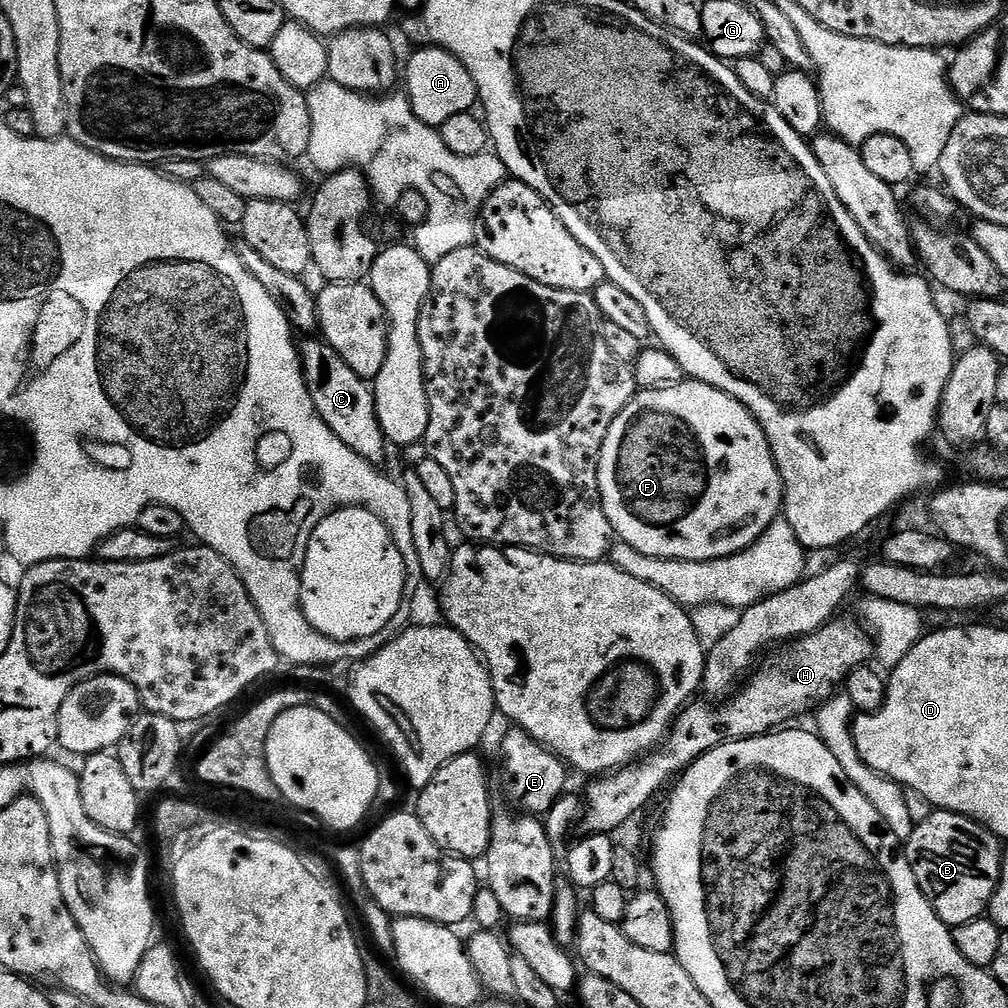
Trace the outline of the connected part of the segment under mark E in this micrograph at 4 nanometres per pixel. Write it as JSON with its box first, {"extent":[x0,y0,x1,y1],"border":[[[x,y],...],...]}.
{"extent":[500,726,570,817],"border":[[[515,726],[509,729],[500,744],[500,752],[504,755],[504,776],[508,779],[508,800],[513,804],[511,807],[521,808],[519,811],[525,816],[547,817],[549,810],[569,791],[570,769],[551,749],[530,738],[526,730]]]}

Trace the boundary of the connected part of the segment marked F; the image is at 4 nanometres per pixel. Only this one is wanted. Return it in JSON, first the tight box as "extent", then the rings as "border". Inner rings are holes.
{"extent":[600,378,784,560],"border":[[[686,378],[680,384],[671,384],[665,388],[637,391],[626,410],[614,418],[600,451],[600,501],[606,510],[606,518],[612,523],[613,533],[634,550],[663,560],[717,560],[746,550],[777,520],[784,507],[784,483],[774,462],[770,442],[750,410],[730,394],[700,380]]]}

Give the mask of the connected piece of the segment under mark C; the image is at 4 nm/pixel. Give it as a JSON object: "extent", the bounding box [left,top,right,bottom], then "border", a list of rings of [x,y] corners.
{"extent":[299,338,386,465],"border":[[[308,338],[299,345],[300,364],[304,368],[304,385],[308,388],[310,398],[314,402],[314,410],[334,430],[354,454],[358,454],[368,464],[383,465],[386,441],[380,430],[378,414],[376,413],[376,393],[370,387],[369,381],[364,380],[330,345],[320,338]]]}

